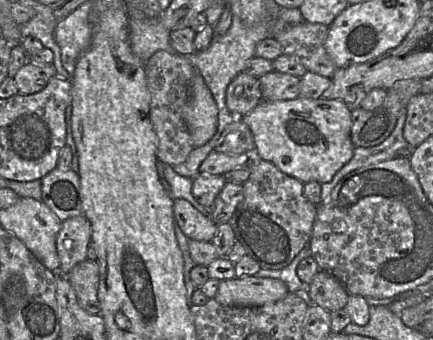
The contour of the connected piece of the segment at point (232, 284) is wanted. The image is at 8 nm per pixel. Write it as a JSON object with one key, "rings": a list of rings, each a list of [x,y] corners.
{"rings":[[[254,275],[220,281],[215,300],[227,306],[262,306],[276,302],[288,293],[282,280]]]}

